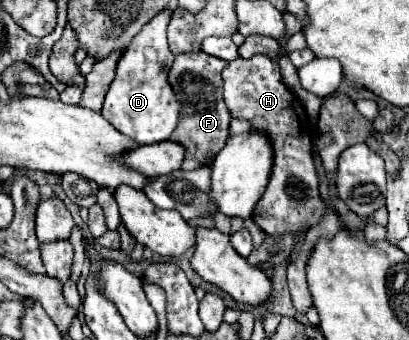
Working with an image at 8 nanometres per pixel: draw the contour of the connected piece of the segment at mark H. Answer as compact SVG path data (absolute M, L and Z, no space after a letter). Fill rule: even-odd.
M253 56L249 60L235 58L223 70L225 104L231 116L245 118L253 130L265 130L275 150L273 174L267 190L253 210L255 224L269 236L293 234L319 224L327 212L327 204L317 190L317 172L311 154L309 118L297 96L283 84L279 64L267 56Z

